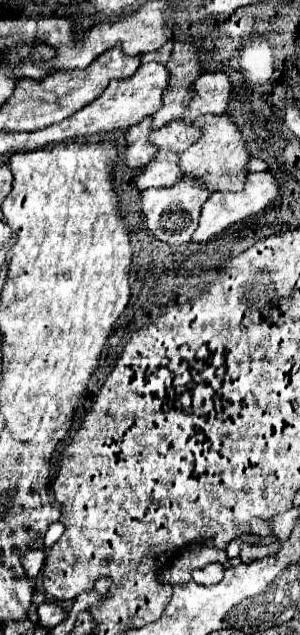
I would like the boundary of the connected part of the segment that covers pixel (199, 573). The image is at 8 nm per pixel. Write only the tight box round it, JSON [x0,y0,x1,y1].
[192,562,224,586]

